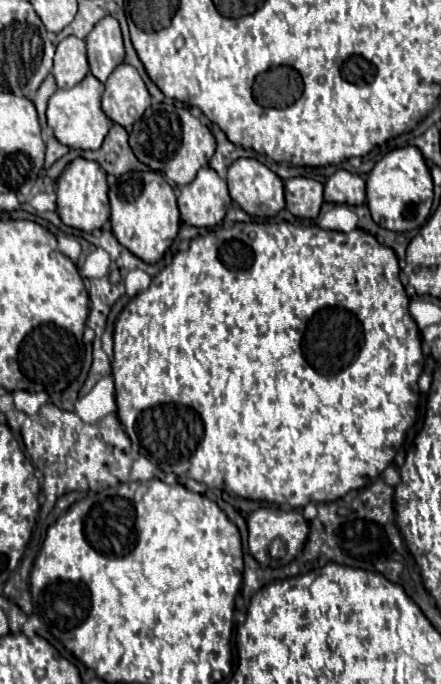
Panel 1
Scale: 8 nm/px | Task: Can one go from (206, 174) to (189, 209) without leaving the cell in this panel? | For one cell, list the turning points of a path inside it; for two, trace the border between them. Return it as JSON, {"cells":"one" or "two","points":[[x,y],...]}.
{"cells":"one","points":[[199,200]]}

